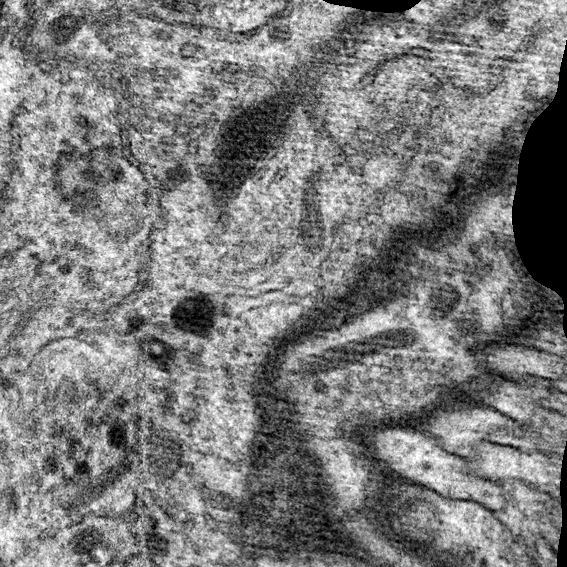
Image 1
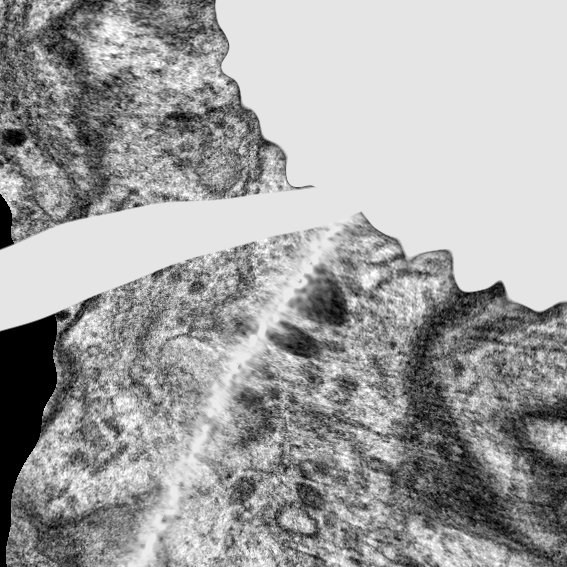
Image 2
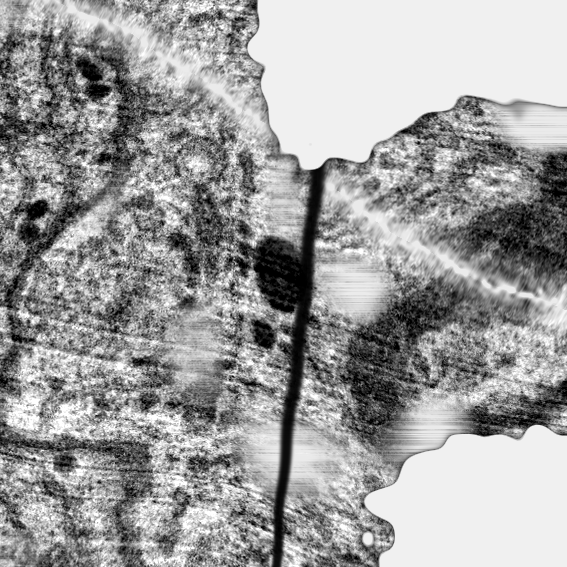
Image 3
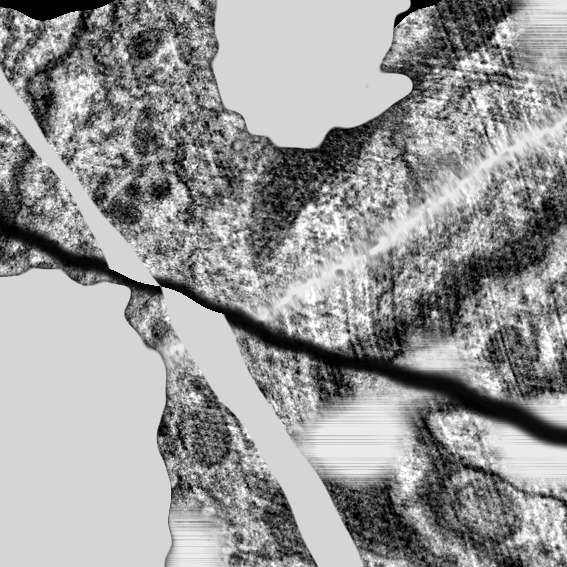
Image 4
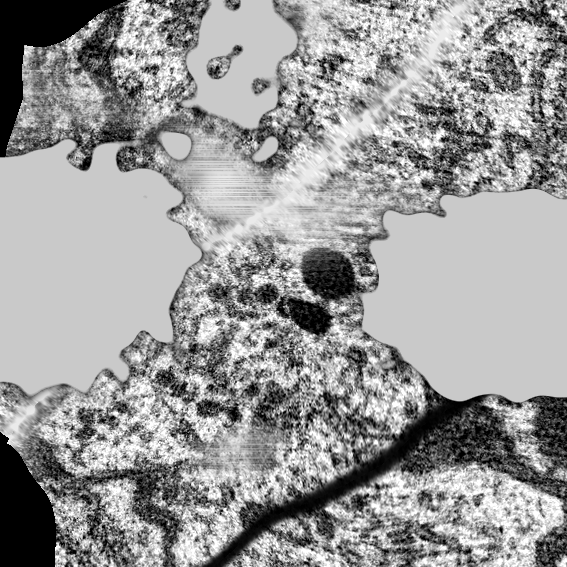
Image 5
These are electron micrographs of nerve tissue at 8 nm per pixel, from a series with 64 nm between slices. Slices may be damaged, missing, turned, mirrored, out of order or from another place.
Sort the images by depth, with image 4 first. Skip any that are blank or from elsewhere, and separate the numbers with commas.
4, 1, 2, 5, 3

